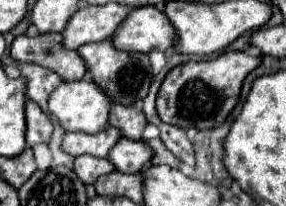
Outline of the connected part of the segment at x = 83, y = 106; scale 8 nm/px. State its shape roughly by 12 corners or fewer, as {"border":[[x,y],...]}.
{"border":[[62,82],[48,110],[64,132],[106,128],[112,102],[92,82]]}

